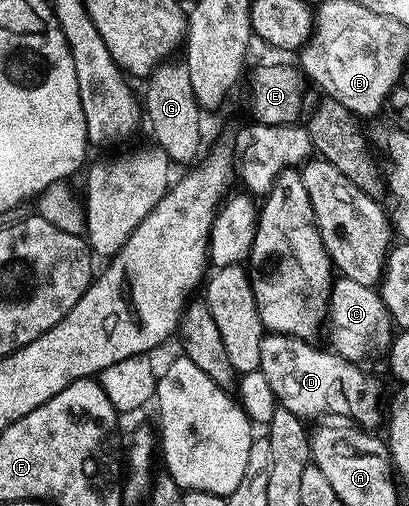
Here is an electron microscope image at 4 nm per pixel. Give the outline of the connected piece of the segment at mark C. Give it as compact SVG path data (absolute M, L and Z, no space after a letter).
M339 276L330 286L328 304L328 333L330 329L329 348L344 359L355 363L365 362L365 357L373 353L385 354L391 346L392 322L390 312L382 302L381 292L377 288L356 283L352 279Z

